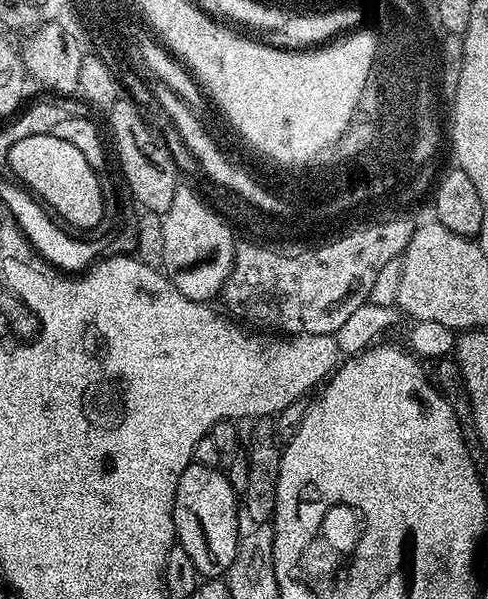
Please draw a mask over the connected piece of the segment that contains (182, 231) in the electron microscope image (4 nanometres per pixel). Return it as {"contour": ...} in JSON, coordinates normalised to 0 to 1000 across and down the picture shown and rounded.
{"contour":[[[377,307],[363,309],[357,336],[332,362],[334,456],[373,494],[400,504],[432,506],[432,497],[457,486],[484,432],[488,404],[475,399],[477,379],[451,351],[424,344],[414,326],[400,324]]]}

